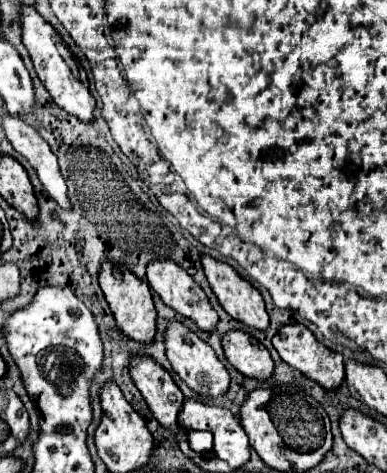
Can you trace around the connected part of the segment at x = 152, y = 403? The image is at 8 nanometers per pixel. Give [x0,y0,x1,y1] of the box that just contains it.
[130,358,184,434]

